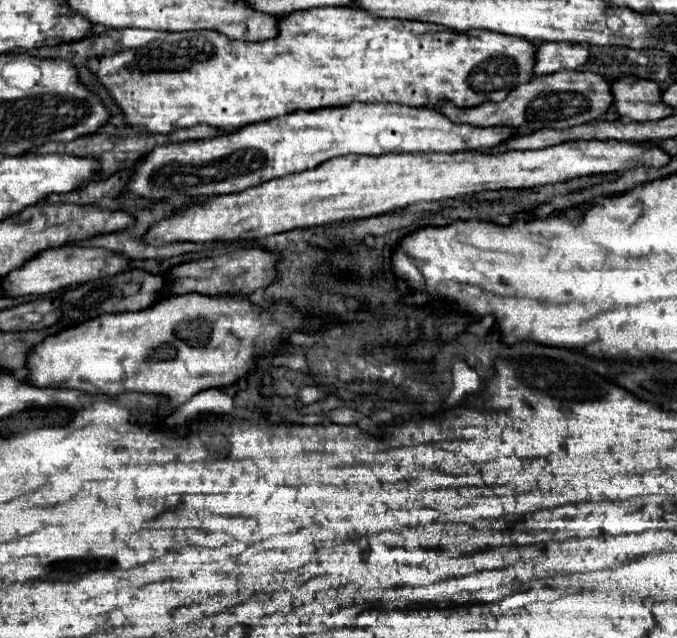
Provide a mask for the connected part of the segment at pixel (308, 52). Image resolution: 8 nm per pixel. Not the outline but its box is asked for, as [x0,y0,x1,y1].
[89,7,537,133]

